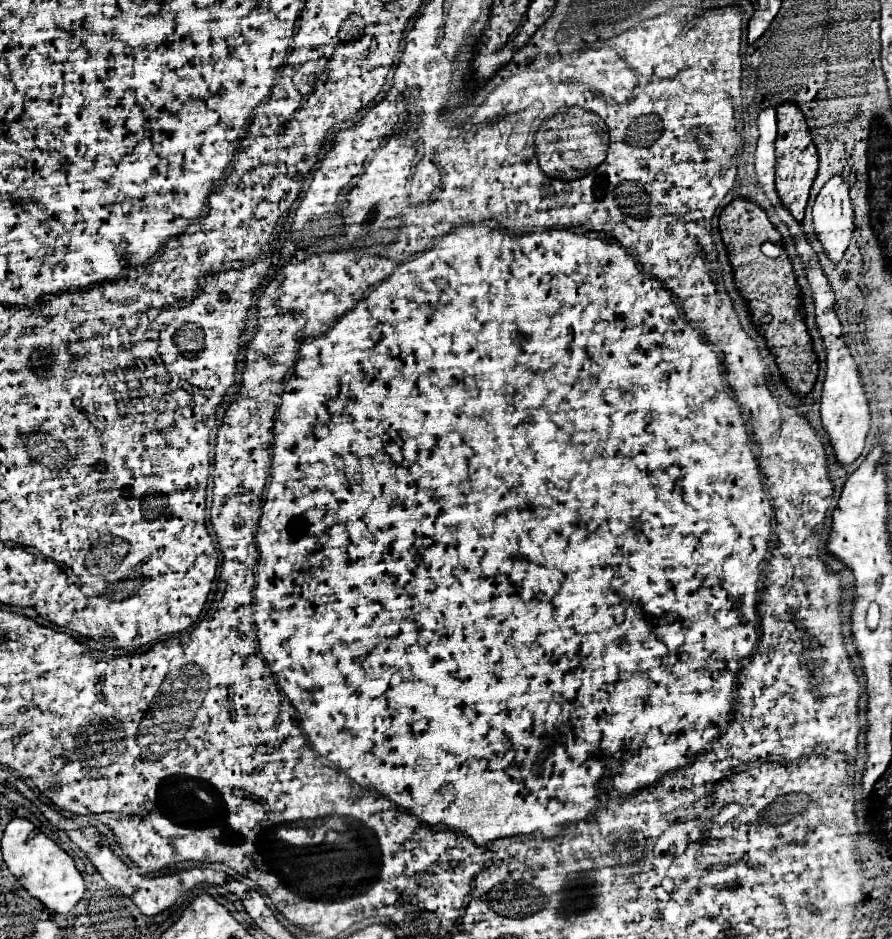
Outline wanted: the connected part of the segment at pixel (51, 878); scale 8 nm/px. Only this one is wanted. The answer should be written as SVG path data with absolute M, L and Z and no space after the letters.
M14 818L2 836L2 854L8 870L28 894L40 900L50 912L68 914L84 894L84 880L74 866L74 860L46 834L38 832L30 820Z

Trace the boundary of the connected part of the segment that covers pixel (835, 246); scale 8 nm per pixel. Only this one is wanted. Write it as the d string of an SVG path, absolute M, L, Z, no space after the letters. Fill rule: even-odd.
M834 176L816 196L812 210L814 234L832 262L842 260L854 232L854 214L846 182Z

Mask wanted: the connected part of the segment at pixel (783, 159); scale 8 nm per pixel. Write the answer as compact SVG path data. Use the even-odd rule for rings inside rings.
M782 104L776 108L778 118L778 138L776 138L776 192L786 210L794 216L794 220L802 222L804 208L808 202L810 186L816 178L818 170L818 152L812 142L812 134L806 126L806 120L798 106Z

